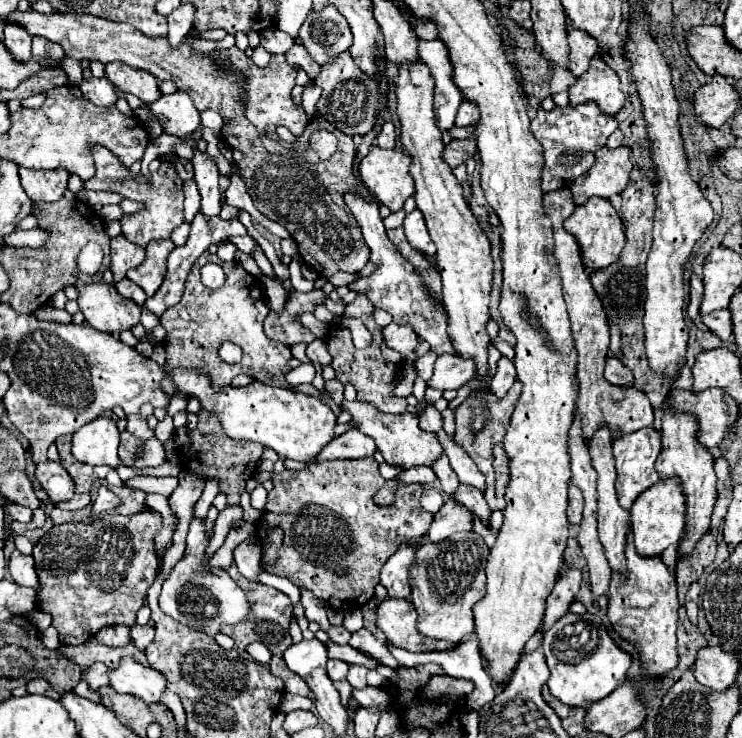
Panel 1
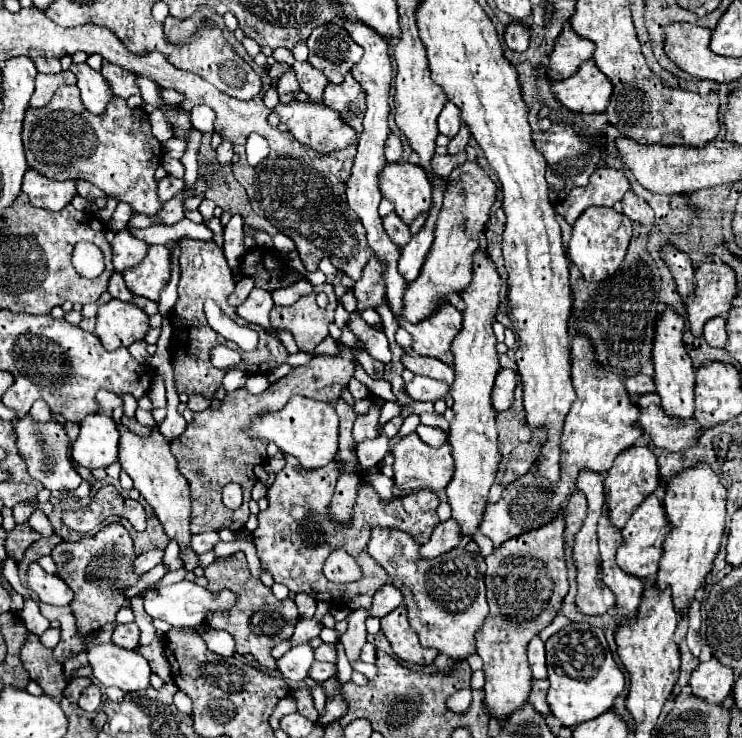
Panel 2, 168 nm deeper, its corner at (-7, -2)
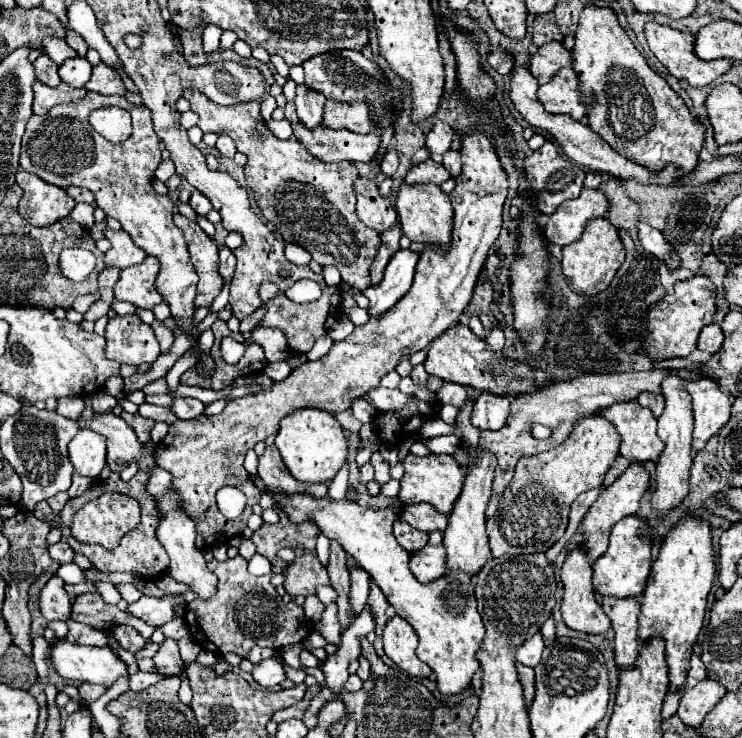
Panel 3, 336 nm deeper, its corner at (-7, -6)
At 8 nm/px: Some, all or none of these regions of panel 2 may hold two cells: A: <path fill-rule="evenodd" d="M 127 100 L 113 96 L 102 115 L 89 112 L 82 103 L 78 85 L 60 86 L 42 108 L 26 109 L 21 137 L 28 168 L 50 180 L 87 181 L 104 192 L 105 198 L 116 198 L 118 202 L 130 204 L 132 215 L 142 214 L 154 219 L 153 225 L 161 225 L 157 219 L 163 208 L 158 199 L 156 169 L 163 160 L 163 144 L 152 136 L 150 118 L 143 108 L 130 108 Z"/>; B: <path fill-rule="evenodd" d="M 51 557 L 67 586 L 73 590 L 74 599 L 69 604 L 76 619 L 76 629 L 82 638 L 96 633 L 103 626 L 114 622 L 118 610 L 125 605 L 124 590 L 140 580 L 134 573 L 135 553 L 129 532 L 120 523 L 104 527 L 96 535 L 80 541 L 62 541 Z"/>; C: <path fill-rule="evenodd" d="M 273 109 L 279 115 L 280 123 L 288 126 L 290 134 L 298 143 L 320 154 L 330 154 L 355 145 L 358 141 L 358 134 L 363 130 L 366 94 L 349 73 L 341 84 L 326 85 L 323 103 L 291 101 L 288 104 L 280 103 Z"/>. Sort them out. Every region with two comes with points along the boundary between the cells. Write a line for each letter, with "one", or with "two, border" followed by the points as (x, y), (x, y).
A: one
B: one
C: two, border (322, 103), (335, 109), (340, 117), (358, 133)

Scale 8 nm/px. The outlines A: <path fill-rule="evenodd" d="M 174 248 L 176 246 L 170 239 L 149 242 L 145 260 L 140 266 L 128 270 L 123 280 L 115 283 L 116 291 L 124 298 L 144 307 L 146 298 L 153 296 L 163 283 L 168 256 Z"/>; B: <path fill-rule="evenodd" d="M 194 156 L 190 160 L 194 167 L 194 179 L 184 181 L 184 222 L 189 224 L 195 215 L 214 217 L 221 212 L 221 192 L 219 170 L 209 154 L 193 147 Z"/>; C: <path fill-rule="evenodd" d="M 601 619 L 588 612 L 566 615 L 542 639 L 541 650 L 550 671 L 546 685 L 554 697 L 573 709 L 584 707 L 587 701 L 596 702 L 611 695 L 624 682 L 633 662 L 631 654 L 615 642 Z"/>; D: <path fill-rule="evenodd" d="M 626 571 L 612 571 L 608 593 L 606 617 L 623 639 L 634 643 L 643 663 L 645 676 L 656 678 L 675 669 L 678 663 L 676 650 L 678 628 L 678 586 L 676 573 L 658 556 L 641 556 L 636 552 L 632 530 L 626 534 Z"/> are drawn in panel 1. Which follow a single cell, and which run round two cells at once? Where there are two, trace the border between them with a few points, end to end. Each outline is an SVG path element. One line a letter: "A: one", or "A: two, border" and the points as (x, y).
A: two, border (126, 277), (134, 281), (147, 297)
B: two, border (194, 179), (193, 181), (197, 186), (200, 196), (200, 212)
C: one
D: one

